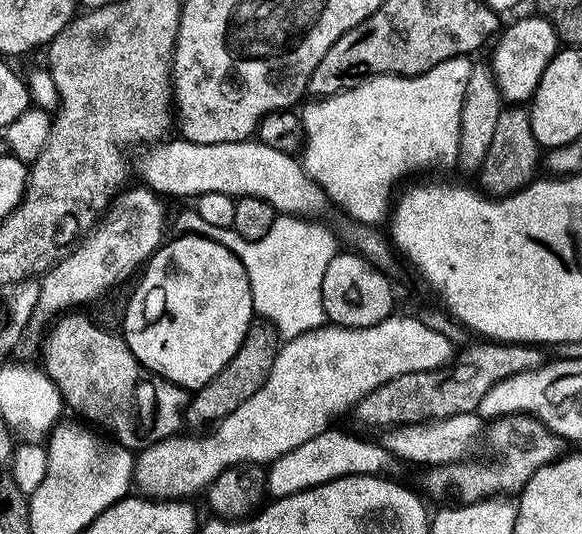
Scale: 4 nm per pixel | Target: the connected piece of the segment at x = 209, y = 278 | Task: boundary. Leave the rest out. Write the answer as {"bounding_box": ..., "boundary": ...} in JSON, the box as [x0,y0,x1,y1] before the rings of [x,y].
{"bounding_box":[121,235,253,389],"boundary":[[[183,235],[180,239],[164,242],[159,250],[147,260],[142,268],[143,276],[139,279],[139,284],[135,287],[135,292],[125,303],[123,312],[123,325],[121,328],[122,338],[127,340],[127,347],[133,353],[133,357],[141,366],[147,368],[152,376],[165,379],[169,383],[174,383],[176,387],[184,389],[198,389],[203,387],[211,378],[217,377],[217,373],[224,369],[226,363],[238,351],[243,338],[253,324],[253,308],[251,306],[251,290],[249,289],[249,277],[241,265],[241,261],[233,252],[230,246],[222,247],[219,243],[214,243],[211,239],[206,239],[203,235]]]}

